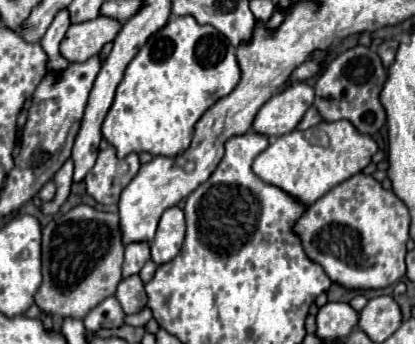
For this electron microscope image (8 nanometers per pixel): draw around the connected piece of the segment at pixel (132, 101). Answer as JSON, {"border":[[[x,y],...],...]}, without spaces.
{"border":[[[190,16],[172,18],[158,34],[150,36],[134,60],[124,70],[112,108],[102,124],[102,136],[116,148],[118,158],[130,152],[150,152],[152,156],[176,156],[190,146],[194,124],[220,98],[228,96],[240,80],[236,48],[214,26],[202,26]]]}

